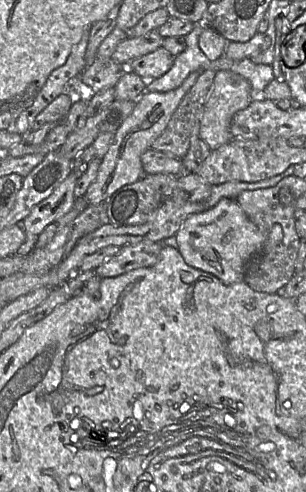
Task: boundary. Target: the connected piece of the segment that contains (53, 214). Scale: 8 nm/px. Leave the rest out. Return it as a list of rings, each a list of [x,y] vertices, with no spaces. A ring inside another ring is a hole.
[[[70,173],[44,200],[35,205],[23,219],[25,234],[38,236],[44,228],[64,216],[74,206],[77,176]]]

